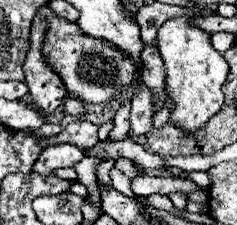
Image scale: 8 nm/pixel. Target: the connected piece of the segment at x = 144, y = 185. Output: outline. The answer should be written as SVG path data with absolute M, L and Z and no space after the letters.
M140 176L132 180L132 190L138 196L150 196L150 194L172 194L182 192L190 194L196 192L198 186L188 178L156 178L156 176Z

